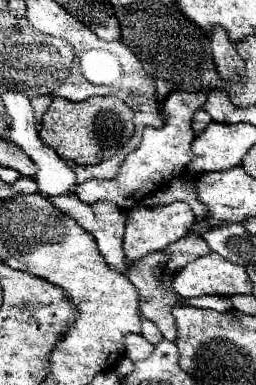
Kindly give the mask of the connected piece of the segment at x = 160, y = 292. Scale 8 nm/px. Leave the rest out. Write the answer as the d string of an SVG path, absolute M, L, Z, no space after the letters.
M183 236L181 240L177 240L175 244L171 244L169 248L165 248L165 252L153 252L153 256L145 256L145 260L137 260L137 264L133 264L131 268L127 268L127 276L129 280L135 284L135 288L139 290L139 298L141 298L141 312L145 318L153 320L157 324L157 328L161 330L165 340L175 340L177 338L177 322L173 320L171 308L173 306L181 306L181 296L177 292L173 292L173 276L185 268L189 262L209 254L211 248L205 244L203 238L199 236Z

